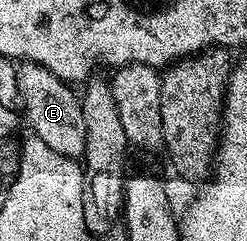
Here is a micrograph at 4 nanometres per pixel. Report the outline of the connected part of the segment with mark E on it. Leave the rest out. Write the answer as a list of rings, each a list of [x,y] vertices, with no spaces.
[[[22,62],[17,68],[19,73],[20,106],[25,107],[25,115],[29,118],[29,131],[44,141],[55,153],[63,153],[63,157],[80,160],[85,153],[87,141],[87,125],[83,125],[83,109],[76,91],[70,84],[55,77],[40,63]]]

